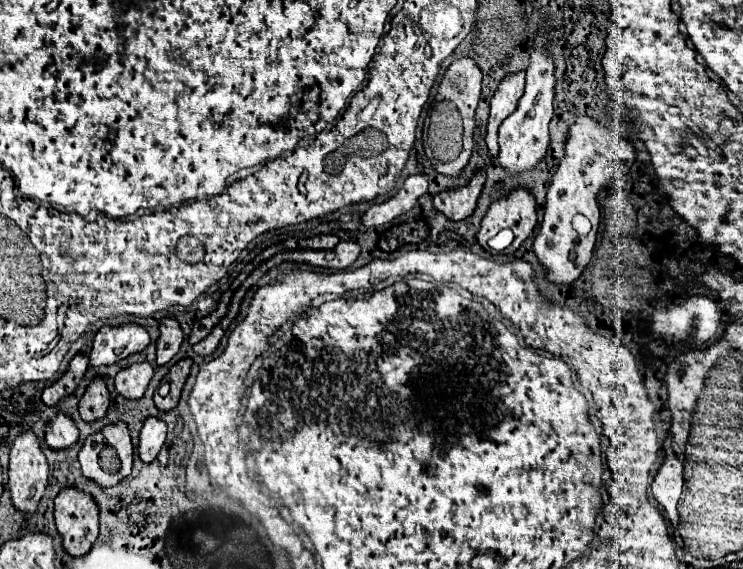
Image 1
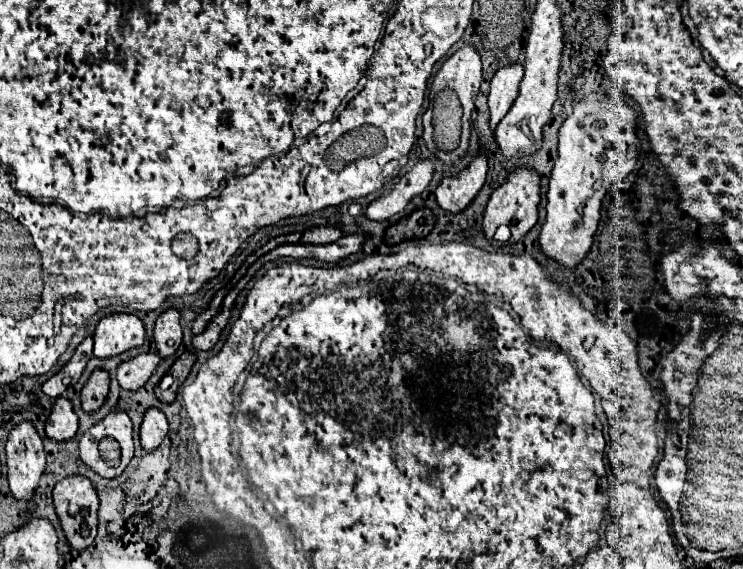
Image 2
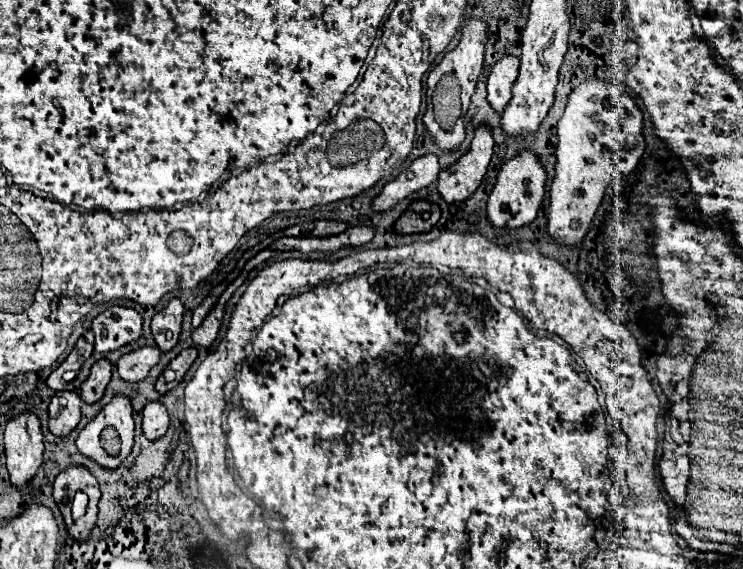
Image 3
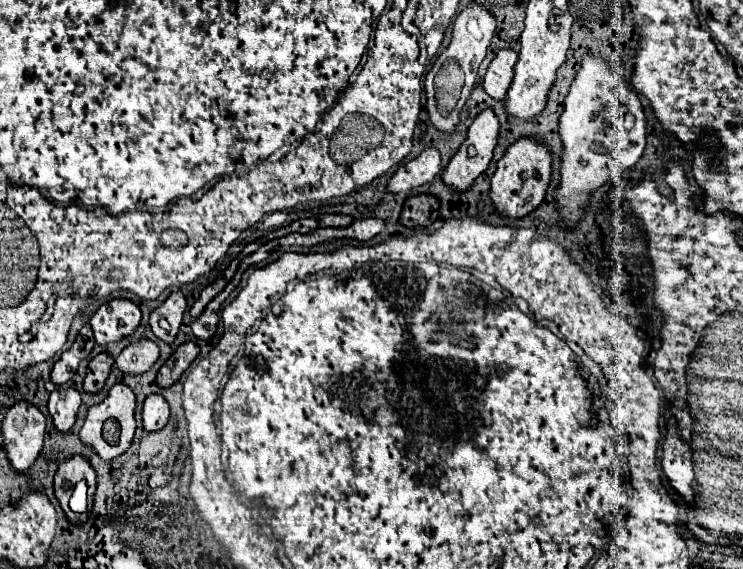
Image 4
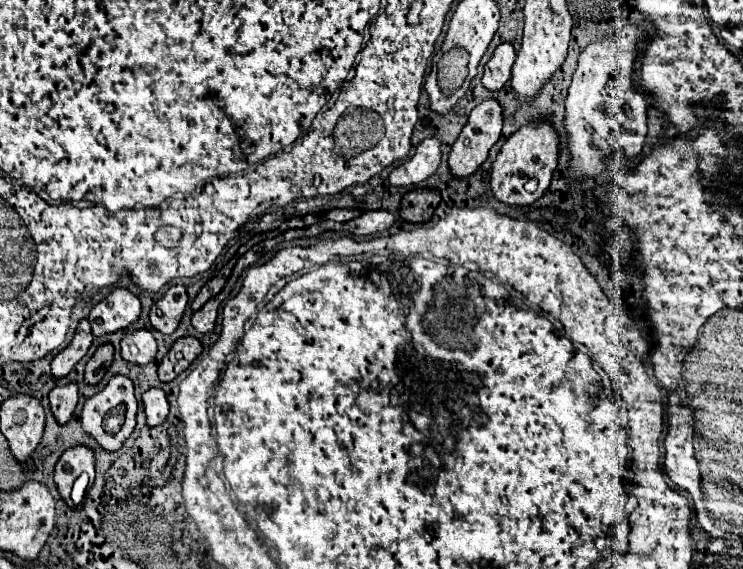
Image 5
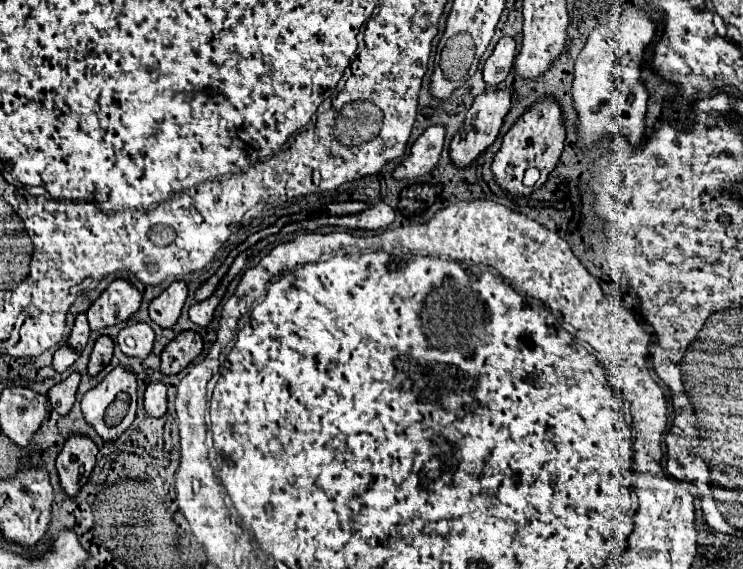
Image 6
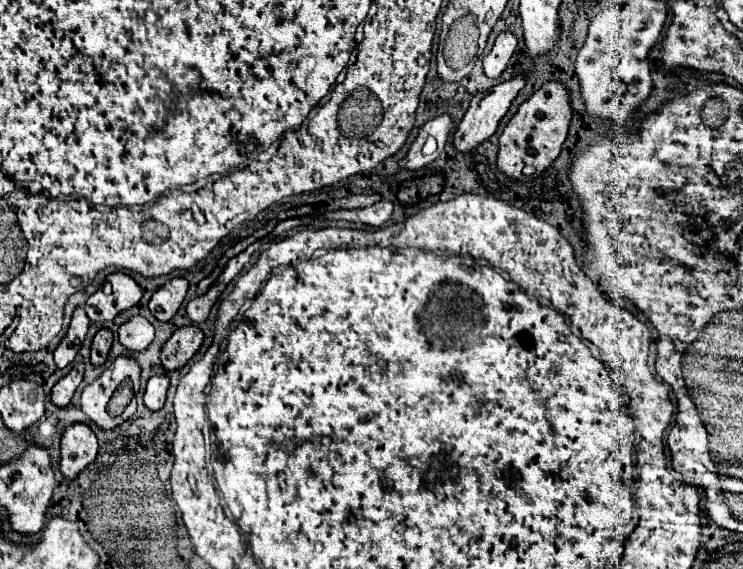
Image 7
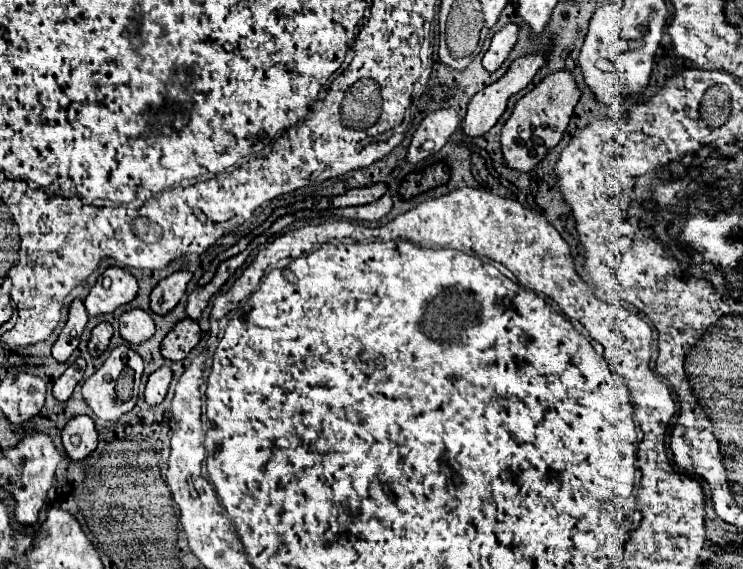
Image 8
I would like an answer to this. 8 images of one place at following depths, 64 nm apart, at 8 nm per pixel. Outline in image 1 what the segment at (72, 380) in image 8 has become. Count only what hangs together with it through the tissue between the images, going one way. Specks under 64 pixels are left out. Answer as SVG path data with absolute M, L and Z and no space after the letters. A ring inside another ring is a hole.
M58 414L48 426L46 426L46 444L50 450L64 450L78 442L78 428L72 422L72 418Z

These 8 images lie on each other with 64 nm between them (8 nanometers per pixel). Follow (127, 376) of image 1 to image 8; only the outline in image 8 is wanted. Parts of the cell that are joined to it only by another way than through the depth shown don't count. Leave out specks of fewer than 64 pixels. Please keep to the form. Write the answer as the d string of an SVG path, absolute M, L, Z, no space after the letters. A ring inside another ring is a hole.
M136 308L120 316L120 336L130 344L142 344L154 334L154 322L150 314Z

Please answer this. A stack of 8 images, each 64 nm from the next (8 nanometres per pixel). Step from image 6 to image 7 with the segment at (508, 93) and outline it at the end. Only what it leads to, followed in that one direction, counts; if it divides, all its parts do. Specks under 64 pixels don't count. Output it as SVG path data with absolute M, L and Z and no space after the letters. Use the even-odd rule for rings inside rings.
M518 74L512 80L490 88L488 92L476 94L468 112L458 124L458 130L454 132L454 148L462 154L470 154L476 146L486 142L496 132L500 120L524 84L524 76Z

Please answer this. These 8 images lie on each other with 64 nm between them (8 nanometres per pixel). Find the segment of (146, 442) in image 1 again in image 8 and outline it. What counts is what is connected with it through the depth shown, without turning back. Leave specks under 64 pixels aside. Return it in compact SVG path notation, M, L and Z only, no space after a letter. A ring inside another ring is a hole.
M162 366L162 368L158 368L156 372L150 374L150 378L146 382L146 390L144 390L146 402L150 406L156 406L164 400L166 390L170 386L170 380L172 380L172 370L168 366Z

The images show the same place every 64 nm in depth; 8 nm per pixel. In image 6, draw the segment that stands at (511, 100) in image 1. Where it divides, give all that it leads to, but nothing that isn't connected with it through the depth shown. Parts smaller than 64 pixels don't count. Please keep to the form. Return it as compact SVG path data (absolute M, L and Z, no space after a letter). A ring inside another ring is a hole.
M500 38L500 42L496 44L492 56L486 60L484 64L484 82L494 86L500 84L508 78L512 64L514 64L514 56L516 56L516 44L512 38Z

